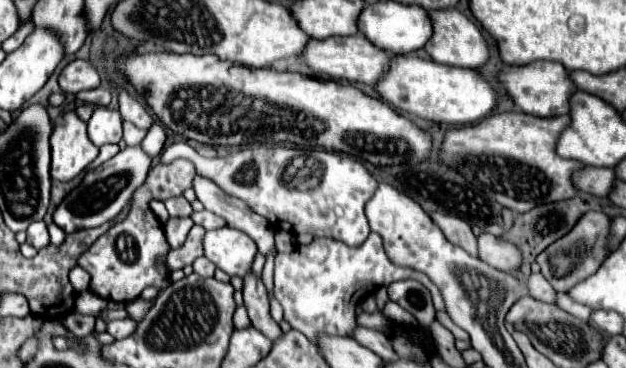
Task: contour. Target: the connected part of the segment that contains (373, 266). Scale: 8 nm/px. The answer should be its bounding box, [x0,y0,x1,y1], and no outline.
[272,233,430,345]

